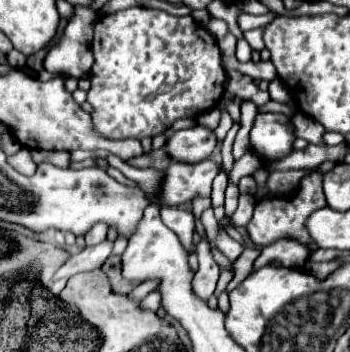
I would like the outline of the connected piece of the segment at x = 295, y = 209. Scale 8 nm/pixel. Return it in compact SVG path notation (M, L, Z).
M312 171L308 175L304 175L304 179L300 181L300 187L296 191L296 195L292 197L264 197L264 201L258 201L256 207L254 207L254 215L250 219L250 223L246 225L246 231L252 239L252 243L256 247L266 247L278 239L294 239L302 245L308 247L308 251L316 251L318 247L312 245L312 237L306 229L306 221L308 217L320 209L320 207L326 207L326 197L324 197L324 189L322 189L322 179L324 179L324 173L322 171Z

